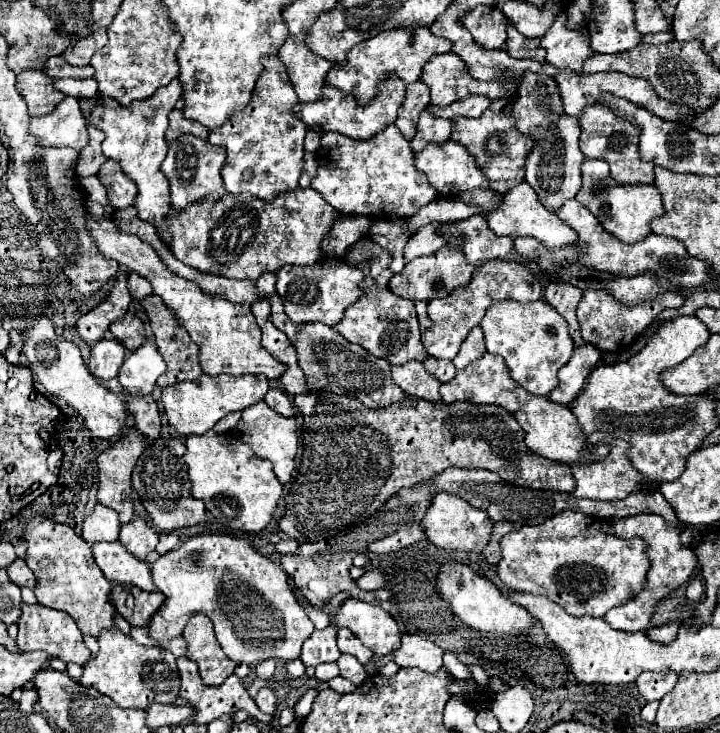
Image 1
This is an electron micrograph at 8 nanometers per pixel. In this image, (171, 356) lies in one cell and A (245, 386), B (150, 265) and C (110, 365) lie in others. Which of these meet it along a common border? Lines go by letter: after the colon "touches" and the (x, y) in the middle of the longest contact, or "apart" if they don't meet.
A: touches (183, 380)
B: touches (182, 326)
C: apart

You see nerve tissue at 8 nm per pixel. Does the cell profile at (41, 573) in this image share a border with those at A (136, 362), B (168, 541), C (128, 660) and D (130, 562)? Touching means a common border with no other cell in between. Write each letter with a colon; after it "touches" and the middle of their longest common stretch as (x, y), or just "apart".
A: apart
B: apart
C: touches (103, 630)
D: touches (98, 566)

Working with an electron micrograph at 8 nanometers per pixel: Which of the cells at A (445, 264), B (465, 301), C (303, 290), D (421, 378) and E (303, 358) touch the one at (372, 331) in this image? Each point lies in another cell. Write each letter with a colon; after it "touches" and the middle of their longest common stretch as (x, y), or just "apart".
A: touches (397, 294)
B: touches (422, 344)
C: touches (358, 297)
D: touches (407, 362)
E: touches (361, 346)

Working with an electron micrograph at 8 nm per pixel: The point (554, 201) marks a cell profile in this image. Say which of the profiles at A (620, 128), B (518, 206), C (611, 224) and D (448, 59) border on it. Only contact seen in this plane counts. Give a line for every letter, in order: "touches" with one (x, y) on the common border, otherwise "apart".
A: touches (579, 139)
B: touches (538, 197)
C: touches (581, 177)
D: touches (516, 92)

